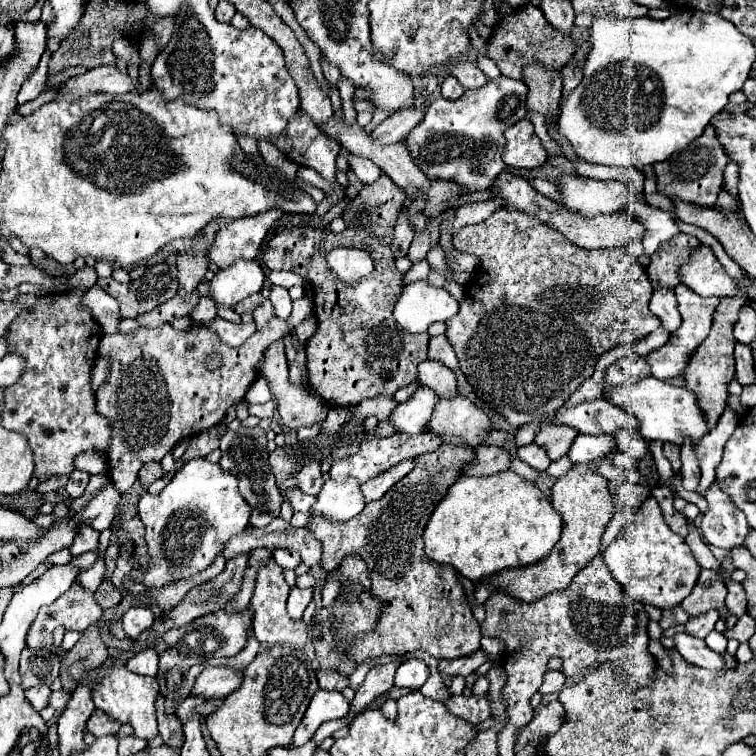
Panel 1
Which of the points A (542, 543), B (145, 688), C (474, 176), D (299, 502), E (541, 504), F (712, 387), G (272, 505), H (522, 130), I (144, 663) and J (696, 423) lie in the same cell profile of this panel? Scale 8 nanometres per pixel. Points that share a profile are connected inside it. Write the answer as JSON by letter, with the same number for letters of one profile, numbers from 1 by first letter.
{"A":1,"B":2,"C":3,"D":4,"E":1,"F":5,"G":6,"H":7,"I":8,"J":9}

